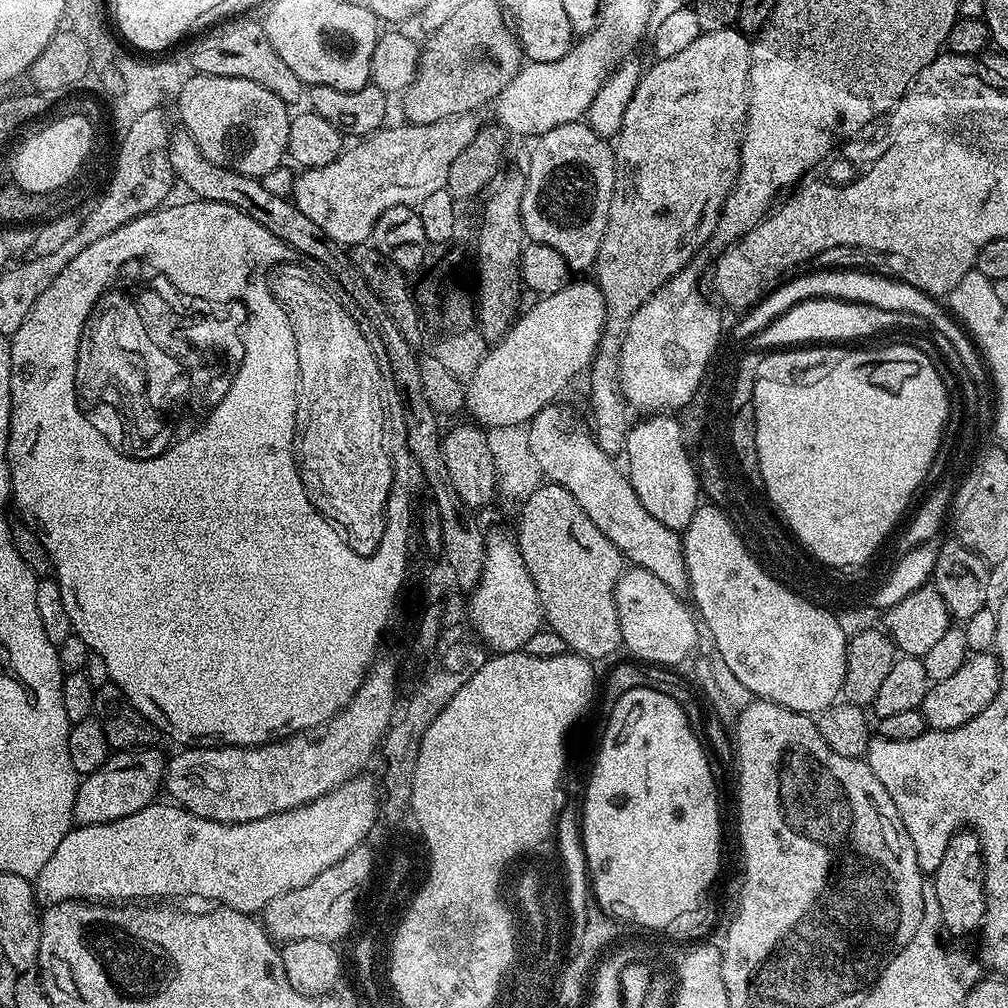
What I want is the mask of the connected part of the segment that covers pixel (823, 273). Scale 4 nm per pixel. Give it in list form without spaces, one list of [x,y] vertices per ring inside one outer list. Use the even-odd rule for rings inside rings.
[[[838,268],[836,270],[820,270],[804,276],[800,275],[795,275],[786,280],[769,296],[764,297],[760,303],[752,305],[750,315],[759,320],[758,324],[761,327],[768,328],[779,316],[786,314],[794,305],[798,305],[802,301],[816,299],[850,301],[852,304],[869,305],[871,308],[880,310],[912,314],[926,321],[933,331],[937,326],[940,326],[942,320],[949,318],[949,313],[935,297],[918,290],[917,287],[910,286],[904,280],[885,276],[875,270]]]

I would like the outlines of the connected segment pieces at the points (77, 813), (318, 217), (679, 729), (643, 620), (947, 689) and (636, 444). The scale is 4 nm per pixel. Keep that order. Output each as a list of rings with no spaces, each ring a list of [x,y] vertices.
[[[155,747],[117,751],[109,755],[104,767],[83,777],[74,798],[72,814],[75,823],[81,825],[114,822],[153,803],[157,799],[156,791],[161,791],[164,783],[166,767],[166,756],[156,751]]]
[[[467,112],[429,124],[399,122],[393,128],[385,126],[353,143],[356,144],[353,148],[352,145],[345,147],[340,157],[330,162],[330,166],[303,169],[295,177],[291,199],[298,210],[302,210],[302,214],[308,215],[319,228],[326,230],[334,243],[351,246],[371,241],[372,227],[386,210],[403,204],[419,206],[426,202],[426,198],[430,198],[430,194],[448,187],[450,162],[454,162],[454,158],[458,158],[458,154],[462,154],[462,150],[466,150],[466,146],[470,146],[470,142],[474,142],[474,138],[480,133],[482,121],[478,117],[476,112]]]
[[[638,687],[622,694],[611,713],[607,715],[612,728],[608,728],[604,739],[604,752],[600,752],[596,768],[596,780],[592,780],[592,792],[588,792],[588,845],[585,850],[592,856],[592,872],[596,872],[596,892],[604,900],[604,908],[612,908],[613,914],[628,916],[630,922],[647,926],[666,926],[676,912],[692,908],[700,897],[700,888],[709,891],[713,887],[716,875],[720,872],[720,800],[716,797],[714,770],[708,764],[709,753],[704,752],[701,737],[687,721],[686,714],[674,698],[652,688]]]
[[[629,567],[616,579],[620,639],[623,647],[629,648],[637,656],[637,661],[645,660],[644,664],[648,666],[678,666],[674,664],[682,663],[695,650],[701,629],[693,609],[680,600],[683,599],[670,590],[666,582],[654,578],[654,574],[645,568]]]
[[[991,651],[973,652],[966,662],[950,678],[935,681],[929,687],[926,698],[922,705],[922,715],[929,729],[945,732],[951,728],[962,726],[970,722],[998,694],[1000,689],[1000,661],[996,659]]]
[[[652,414],[641,424],[633,423],[628,431],[626,475],[638,494],[638,502],[662,522],[662,526],[683,530],[694,518],[702,500],[697,467],[684,444],[681,421],[672,414]]]

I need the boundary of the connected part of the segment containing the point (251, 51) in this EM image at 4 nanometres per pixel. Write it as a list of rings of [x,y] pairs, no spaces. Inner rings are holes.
[[[252,18],[233,23],[236,25],[226,29],[221,36],[208,36],[199,41],[196,64],[200,64],[200,70],[204,68],[200,75],[246,78],[250,82],[258,82],[258,86],[266,86],[266,90],[274,90],[278,98],[290,106],[296,106],[305,95],[305,84],[298,78],[298,74],[294,74],[294,70],[290,70],[290,66],[286,66],[286,62],[282,62],[282,58],[278,58],[278,50],[270,46],[270,38],[266,38],[263,23],[256,21],[255,24],[248,19]]]

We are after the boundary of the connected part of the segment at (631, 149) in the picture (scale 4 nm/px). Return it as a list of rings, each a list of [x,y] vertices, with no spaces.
[[[739,27],[723,28],[713,32],[701,32],[686,50],[674,54],[674,58],[657,59],[652,69],[645,71],[636,83],[634,98],[630,98],[630,106],[626,106],[626,114],[622,118],[620,133],[614,138],[616,153],[616,177],[614,178],[614,194],[610,198],[610,218],[606,222],[606,234],[602,238],[602,246],[598,246],[598,258],[594,265],[594,282],[602,290],[604,312],[612,312],[616,320],[624,320],[624,316],[632,316],[667,280],[689,267],[692,255],[707,240],[713,239],[716,223],[720,221],[720,212],[724,209],[726,198],[736,184],[740,173],[740,143],[744,137],[744,123],[748,121],[748,79],[750,78],[750,54],[752,40]]]

